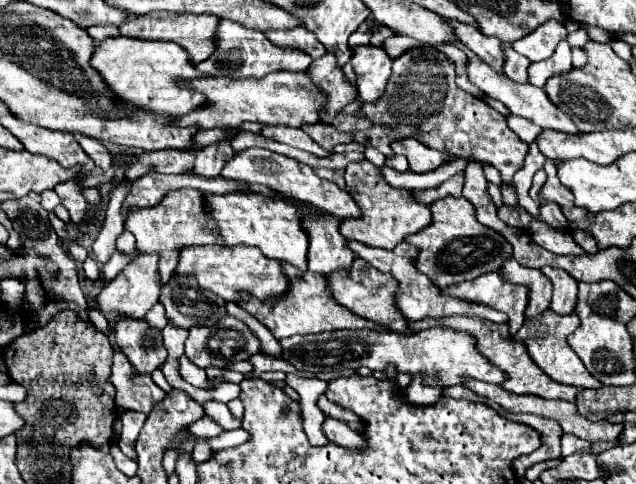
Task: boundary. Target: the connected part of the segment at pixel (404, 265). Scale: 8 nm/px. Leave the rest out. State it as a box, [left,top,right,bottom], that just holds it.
[347,241,507,323]

